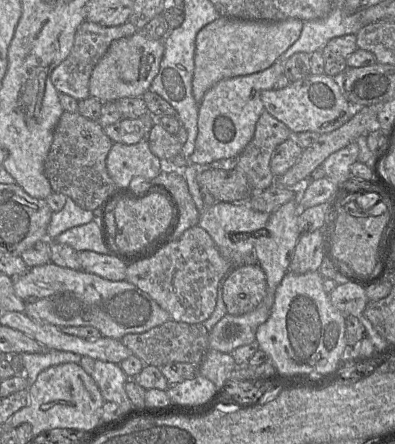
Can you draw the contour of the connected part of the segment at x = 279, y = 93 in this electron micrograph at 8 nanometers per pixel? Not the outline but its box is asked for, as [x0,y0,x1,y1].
[260,74,355,133]

